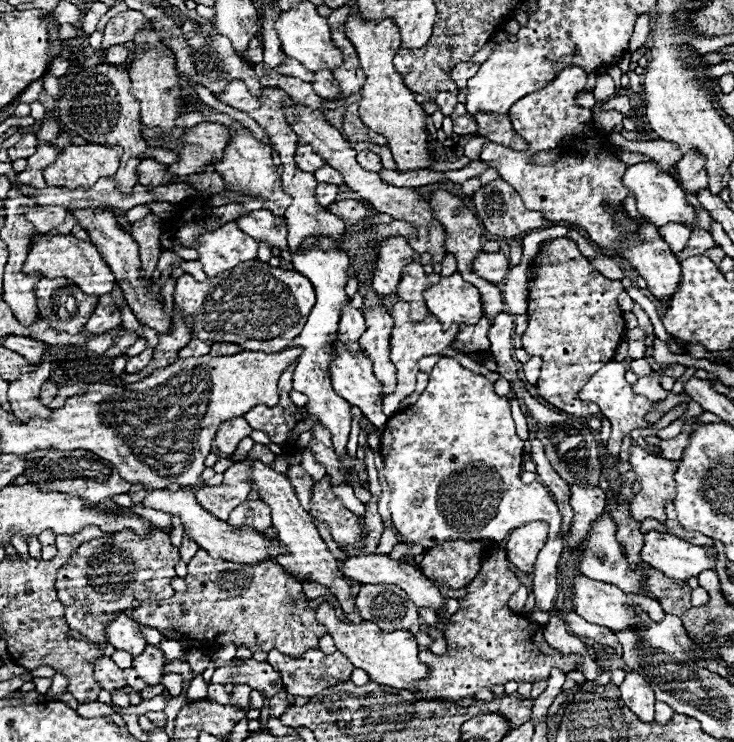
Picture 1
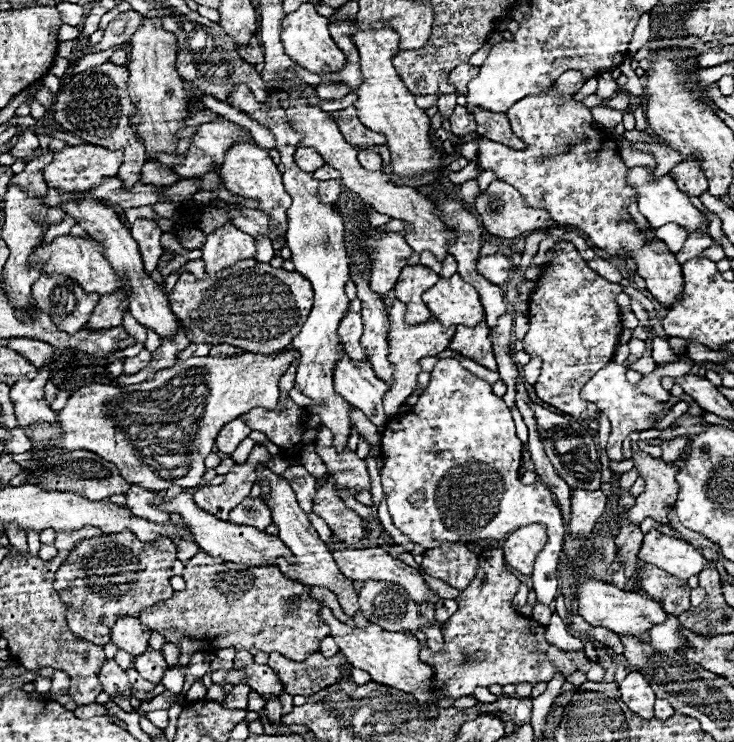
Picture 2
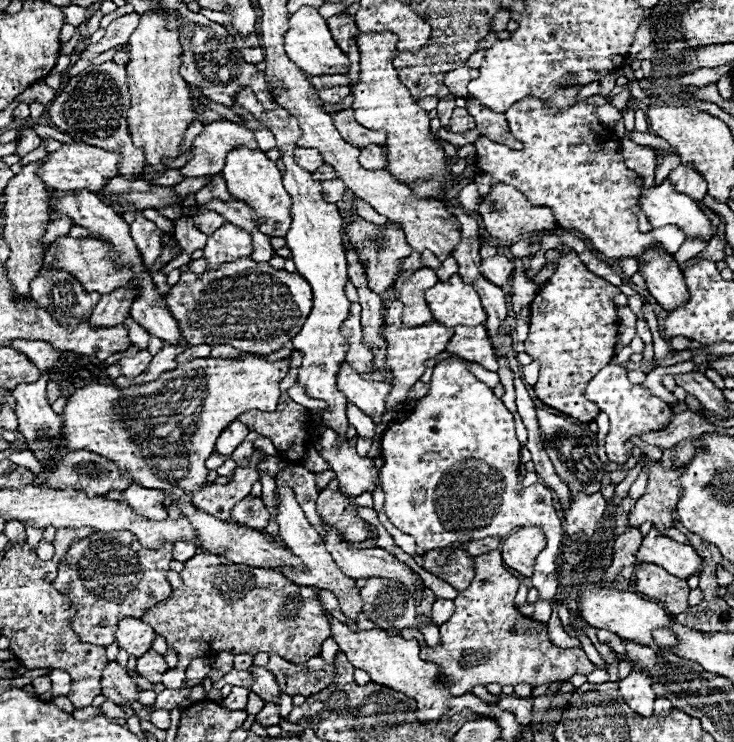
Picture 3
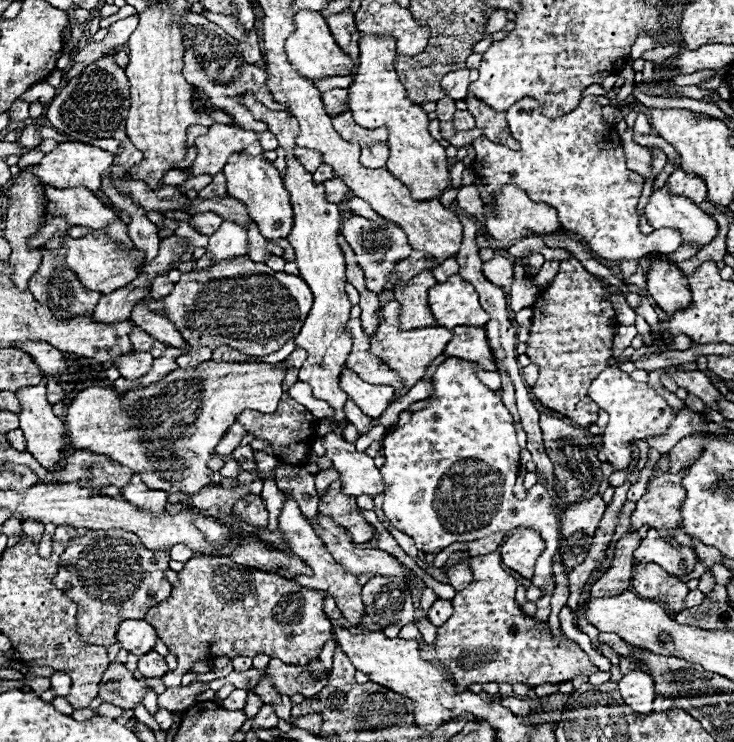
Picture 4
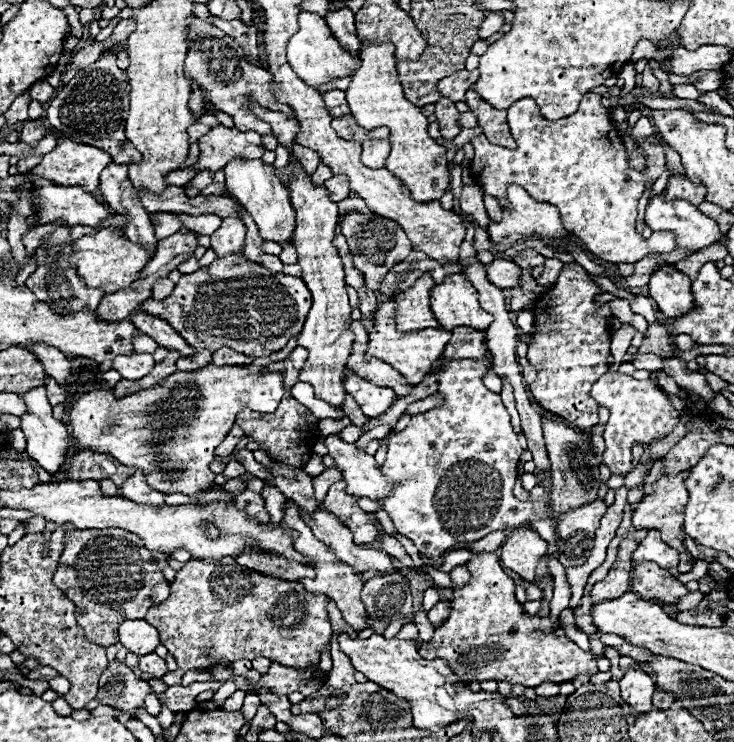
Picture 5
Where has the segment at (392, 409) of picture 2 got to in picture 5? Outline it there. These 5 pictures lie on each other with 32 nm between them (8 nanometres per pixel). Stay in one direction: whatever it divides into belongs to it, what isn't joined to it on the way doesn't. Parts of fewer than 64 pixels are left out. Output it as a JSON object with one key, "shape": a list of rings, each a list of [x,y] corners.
{"shape":[[[390,300],[390,302],[382,302],[378,306],[374,332],[370,334],[370,340],[368,340],[368,356],[370,358],[374,356],[374,358],[394,366],[412,386],[416,386],[418,382],[424,380],[432,362],[442,356],[446,344],[450,342],[452,332],[444,330],[444,328],[424,328],[424,330],[416,330],[416,332],[398,332],[394,314],[396,314],[396,302]]]}

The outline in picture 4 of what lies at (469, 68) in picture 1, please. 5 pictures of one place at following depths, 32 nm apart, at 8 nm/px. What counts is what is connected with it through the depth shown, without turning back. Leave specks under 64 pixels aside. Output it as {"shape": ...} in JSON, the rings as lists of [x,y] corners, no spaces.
{"shape":[[[460,68],[442,78],[442,88],[446,88],[446,92],[452,100],[464,100],[468,94],[468,84],[474,80],[478,80],[478,70]]]}

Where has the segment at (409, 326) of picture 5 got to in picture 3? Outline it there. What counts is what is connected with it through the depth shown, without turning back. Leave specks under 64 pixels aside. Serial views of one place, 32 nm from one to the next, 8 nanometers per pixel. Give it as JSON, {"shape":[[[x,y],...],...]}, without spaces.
{"shape":[[[420,268],[414,272],[404,272],[394,282],[394,292],[400,302],[404,302],[404,326],[422,326],[432,322],[432,312],[424,302],[424,292],[438,282],[436,272],[430,268]]]}

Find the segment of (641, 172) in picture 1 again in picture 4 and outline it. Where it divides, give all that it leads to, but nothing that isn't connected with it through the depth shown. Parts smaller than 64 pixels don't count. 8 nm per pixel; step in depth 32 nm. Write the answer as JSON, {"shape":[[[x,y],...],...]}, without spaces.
{"shape":[[[664,184],[658,190],[652,190],[644,206],[644,216],[648,218],[648,224],[656,230],[680,230],[684,244],[690,242],[706,246],[718,234],[716,222],[706,212],[702,212],[694,202],[690,202],[690,198],[670,194],[668,184]]]}

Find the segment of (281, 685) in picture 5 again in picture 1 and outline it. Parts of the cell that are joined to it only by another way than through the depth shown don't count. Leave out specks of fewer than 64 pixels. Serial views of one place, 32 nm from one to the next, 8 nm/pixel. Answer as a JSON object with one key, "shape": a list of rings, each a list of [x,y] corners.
{"shape":[[[310,648],[302,658],[290,658],[288,654],[282,654],[280,650],[270,650],[268,652],[268,664],[278,668],[282,672],[282,682],[292,696],[304,696],[312,698],[314,694],[322,692],[324,688],[336,686],[338,682],[350,680],[350,674],[354,666],[336,650],[334,654],[324,654],[320,648]]]}

